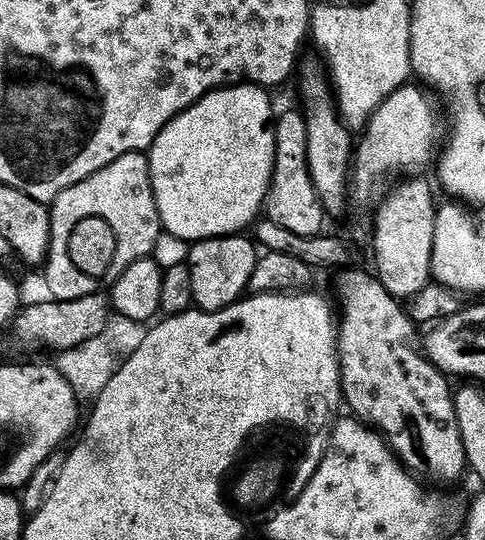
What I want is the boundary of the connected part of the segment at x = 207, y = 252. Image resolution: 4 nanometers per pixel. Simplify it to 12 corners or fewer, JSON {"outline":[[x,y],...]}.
{"outline":[[246,234],[190,244],[185,256],[200,311],[247,291],[257,247]]}

